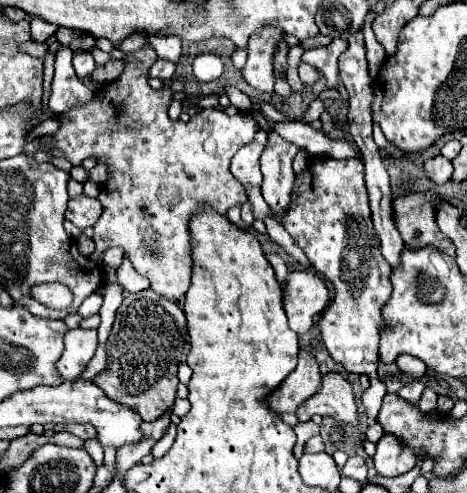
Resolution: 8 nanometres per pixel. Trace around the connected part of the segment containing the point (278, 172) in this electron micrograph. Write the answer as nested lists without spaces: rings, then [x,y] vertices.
[[[275,131],[269,133],[267,147],[261,155],[261,173],[263,173],[261,195],[267,201],[267,205],[275,217],[283,217],[289,209],[291,189],[293,189],[293,181],[295,181],[291,163],[293,163],[293,157],[297,155],[297,151],[299,149],[293,143],[279,139],[279,135],[275,135]]]

